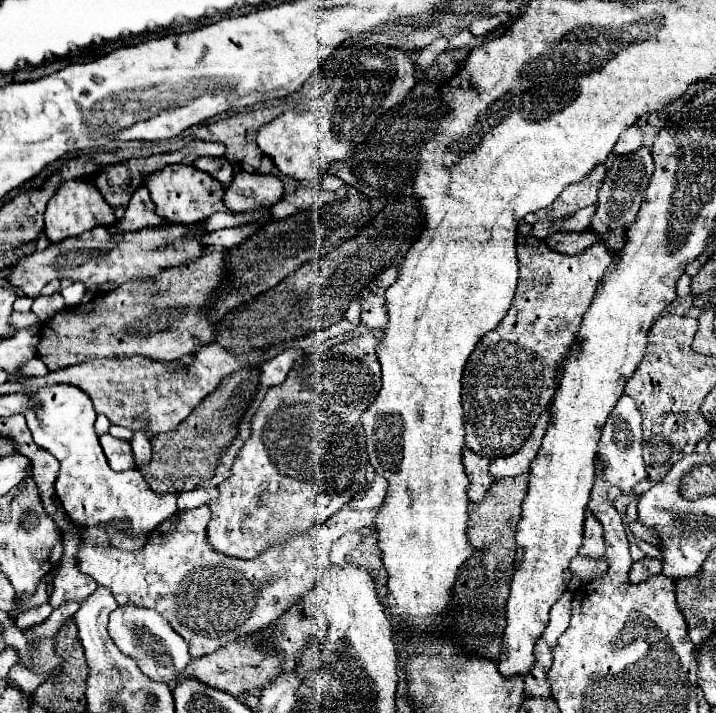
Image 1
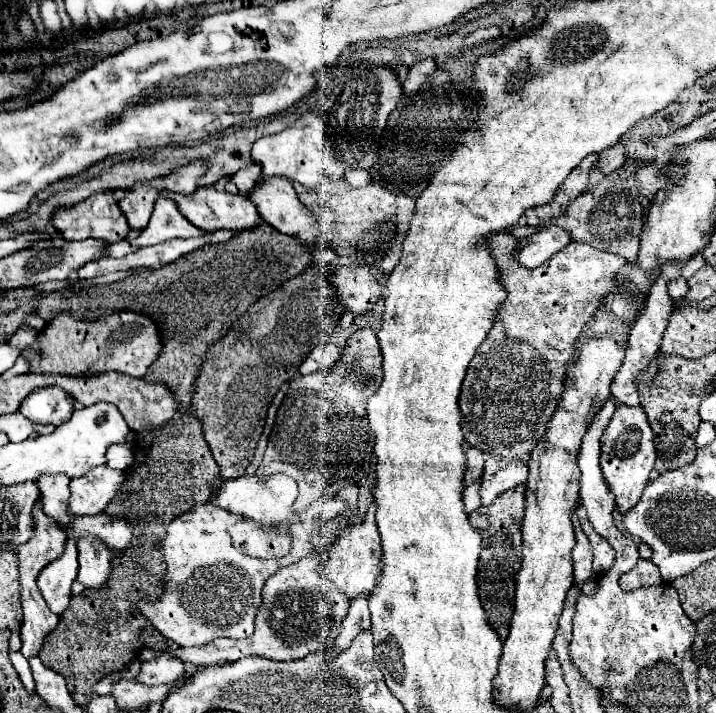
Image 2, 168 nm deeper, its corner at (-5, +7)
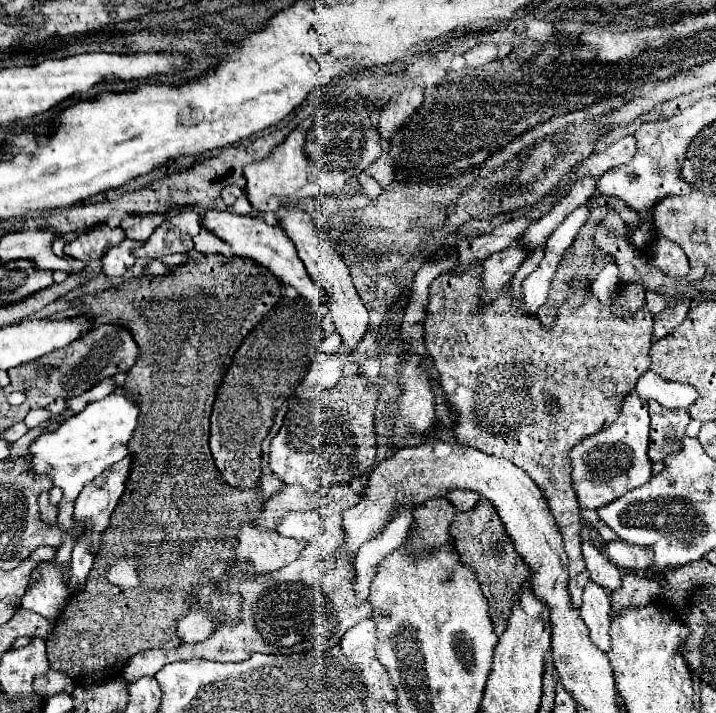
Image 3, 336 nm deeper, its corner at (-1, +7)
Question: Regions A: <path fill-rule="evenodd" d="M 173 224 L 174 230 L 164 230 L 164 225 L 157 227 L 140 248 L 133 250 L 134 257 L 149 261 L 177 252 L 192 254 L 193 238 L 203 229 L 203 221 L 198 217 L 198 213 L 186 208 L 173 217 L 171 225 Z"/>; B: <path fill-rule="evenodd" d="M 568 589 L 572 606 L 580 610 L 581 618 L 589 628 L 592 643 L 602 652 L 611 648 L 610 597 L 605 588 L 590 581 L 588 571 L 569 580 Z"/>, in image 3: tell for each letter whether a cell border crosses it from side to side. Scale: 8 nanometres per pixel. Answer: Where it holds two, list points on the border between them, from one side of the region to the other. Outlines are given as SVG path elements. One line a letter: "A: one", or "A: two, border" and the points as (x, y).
A: one
B: two, border (589, 581), (583, 587), (582, 601), (579, 608)

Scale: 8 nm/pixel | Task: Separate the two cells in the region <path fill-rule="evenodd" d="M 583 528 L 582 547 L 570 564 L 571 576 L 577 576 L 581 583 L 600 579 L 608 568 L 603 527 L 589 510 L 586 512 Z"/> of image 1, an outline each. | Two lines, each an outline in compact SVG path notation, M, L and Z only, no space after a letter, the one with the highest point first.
M589 510L586 512L583 528L583 544L578 554L581 557L590 557L590 559L606 558L603 527Z
M578 554L571 560L570 574L571 576L577 576L581 583L590 582L603 577L607 568L606 558L590 559L590 557L581 557Z

